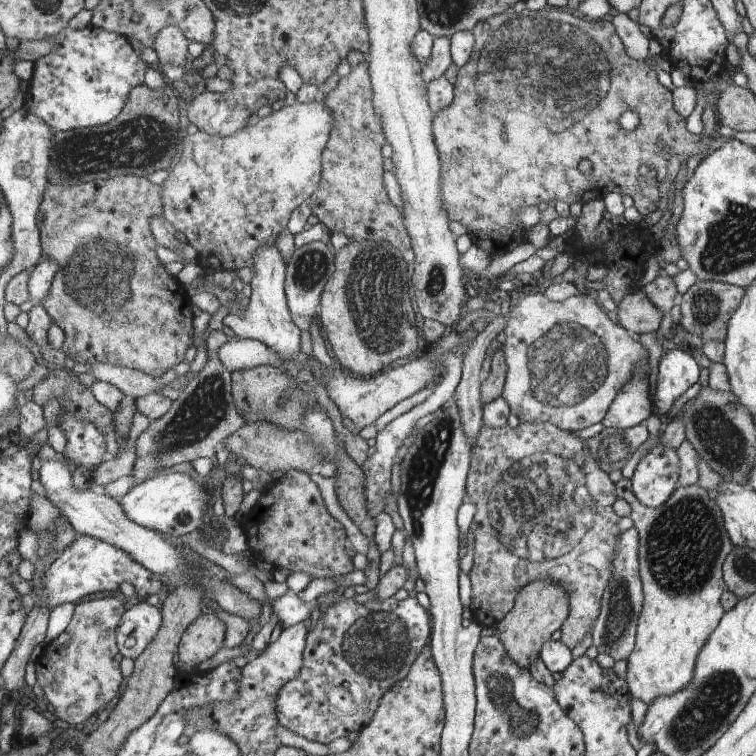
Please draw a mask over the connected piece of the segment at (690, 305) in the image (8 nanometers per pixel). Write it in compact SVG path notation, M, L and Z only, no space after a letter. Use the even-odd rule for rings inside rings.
M695 281L680 297L679 327L697 336L702 343L724 342L726 326L745 296L743 287L717 281Z

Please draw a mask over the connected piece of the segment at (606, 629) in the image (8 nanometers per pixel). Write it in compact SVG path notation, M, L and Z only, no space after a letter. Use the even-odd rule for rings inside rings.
M632 525L623 530L619 541L619 554L616 554L615 572L602 598L602 613L592 630L593 644L599 654L610 654L615 660L625 660L631 656L638 638L639 619L643 610L643 583L640 574L640 534Z

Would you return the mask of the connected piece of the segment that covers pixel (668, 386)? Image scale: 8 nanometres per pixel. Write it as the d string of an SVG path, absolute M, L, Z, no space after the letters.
M681 348L668 350L658 362L653 404L659 414L669 411L676 398L700 378L695 360L681 352Z

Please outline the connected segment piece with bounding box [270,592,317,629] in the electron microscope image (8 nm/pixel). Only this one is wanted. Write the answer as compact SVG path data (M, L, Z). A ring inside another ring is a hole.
M287 592L282 597L270 601L276 616L283 624L283 629L302 623L317 614L317 609L313 604L299 600L299 596L294 595L293 592Z

